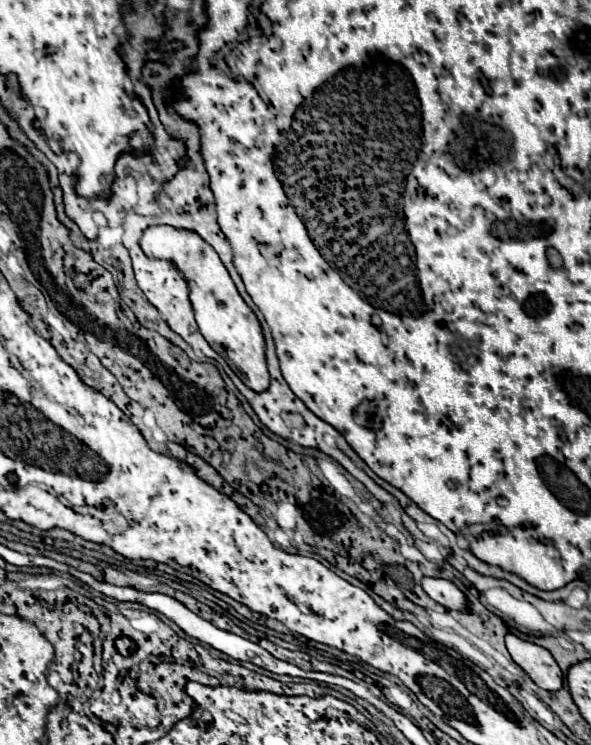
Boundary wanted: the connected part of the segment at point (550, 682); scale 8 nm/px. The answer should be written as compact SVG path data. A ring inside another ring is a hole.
M506 634L506 648L512 660L534 680L536 686L556 692L562 688L562 670L558 668L554 656L528 640L522 640L514 634Z

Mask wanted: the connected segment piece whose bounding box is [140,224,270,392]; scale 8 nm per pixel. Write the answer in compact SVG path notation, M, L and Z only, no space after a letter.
M166 224L146 228L140 240L140 246L148 258L172 260L180 270L180 274L188 276L190 290L192 290L190 304L194 308L200 334L206 338L212 350L216 350L230 364L230 368L236 370L236 374L244 380L248 388L256 392L266 390L270 384L270 374L264 358L264 338L262 338L260 322L256 314L248 308L248 304L242 300L242 296L238 294L216 250L208 242L204 242L198 234L194 232L184 234L184 230L166 226Z

